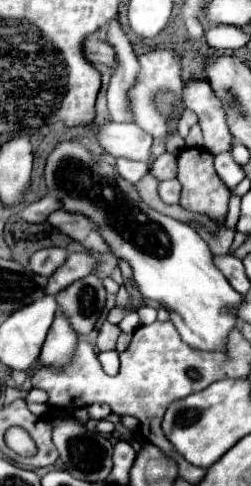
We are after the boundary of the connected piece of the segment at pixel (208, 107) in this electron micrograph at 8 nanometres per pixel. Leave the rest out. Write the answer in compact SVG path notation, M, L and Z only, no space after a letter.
M195 80L195 82L187 82L183 88L185 88L183 90L185 106L199 116L199 126L203 128L203 136L205 136L203 148L213 156L221 152L229 152L235 140L227 126L223 102L215 96L209 82Z

